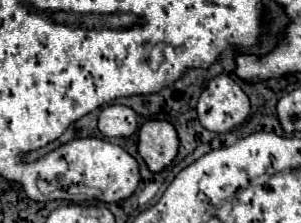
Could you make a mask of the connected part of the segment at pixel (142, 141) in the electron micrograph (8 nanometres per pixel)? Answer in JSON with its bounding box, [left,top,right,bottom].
[137,119,179,173]

